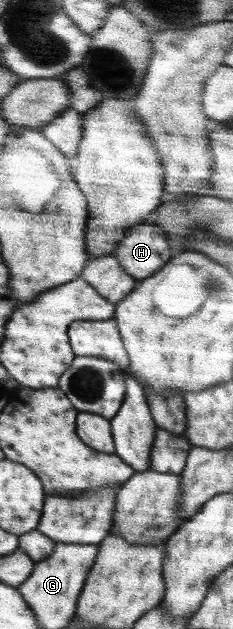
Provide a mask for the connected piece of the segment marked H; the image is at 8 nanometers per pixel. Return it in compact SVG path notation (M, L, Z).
M147 223L138 224L128 231L112 255L124 271L137 280L156 273L172 258L164 230L156 224Z

